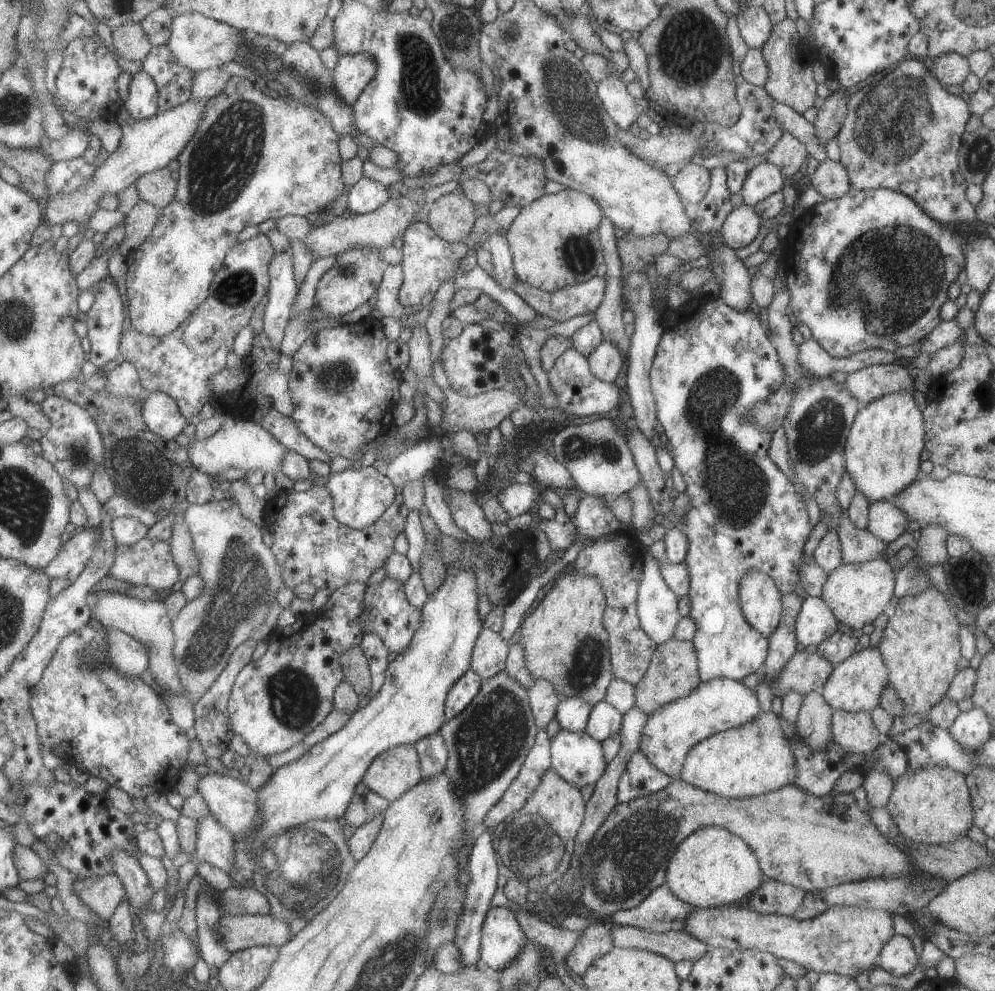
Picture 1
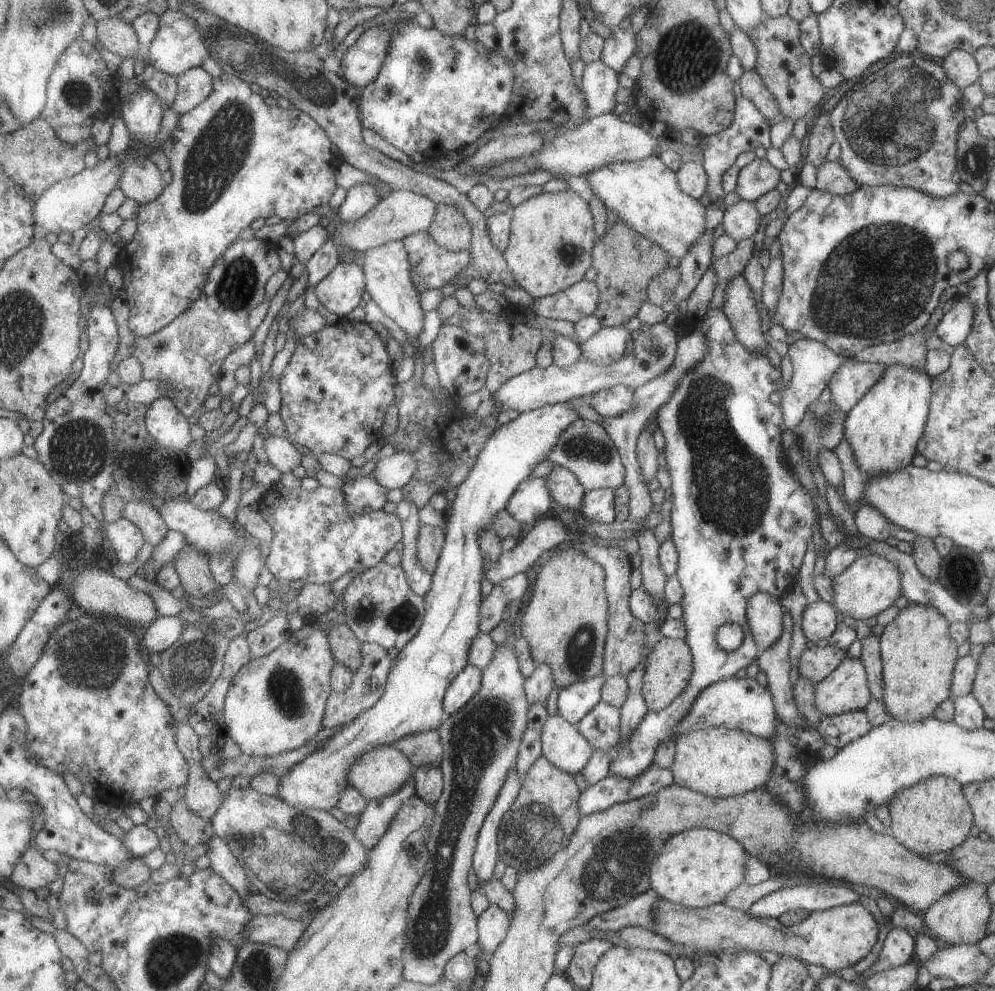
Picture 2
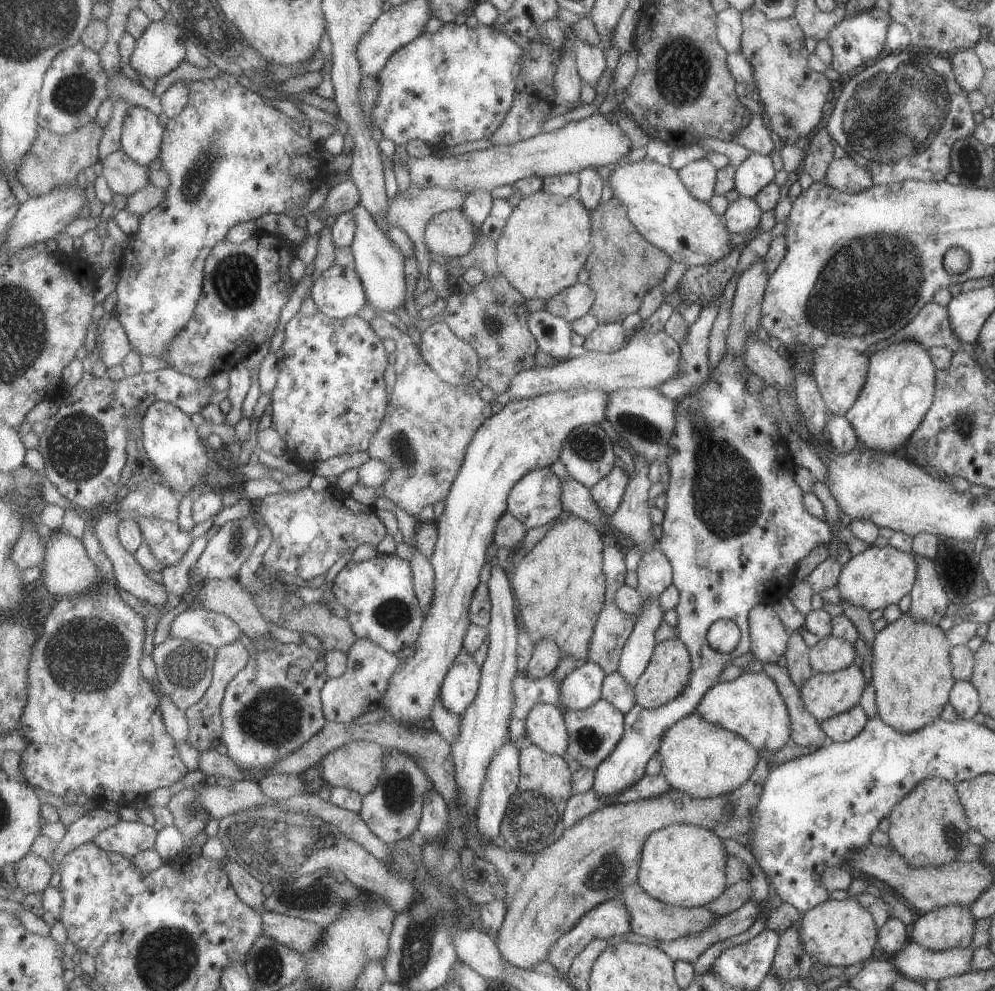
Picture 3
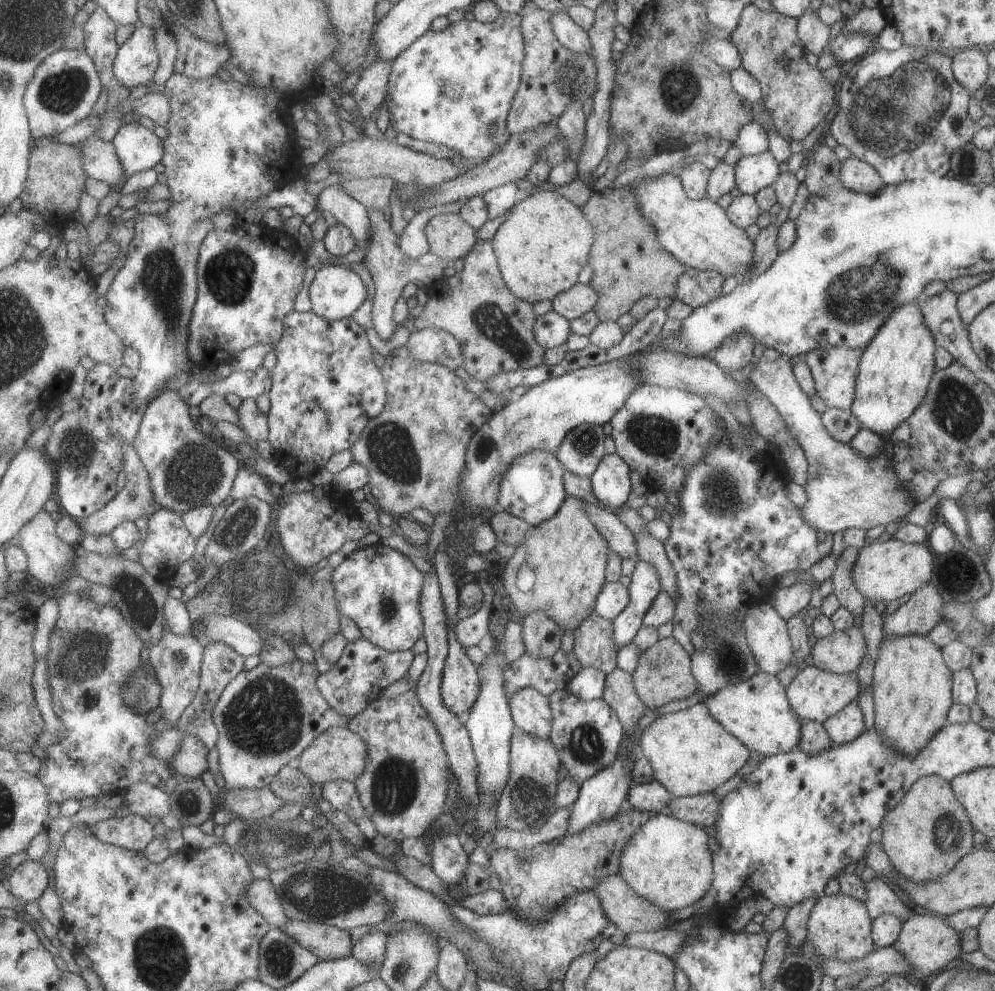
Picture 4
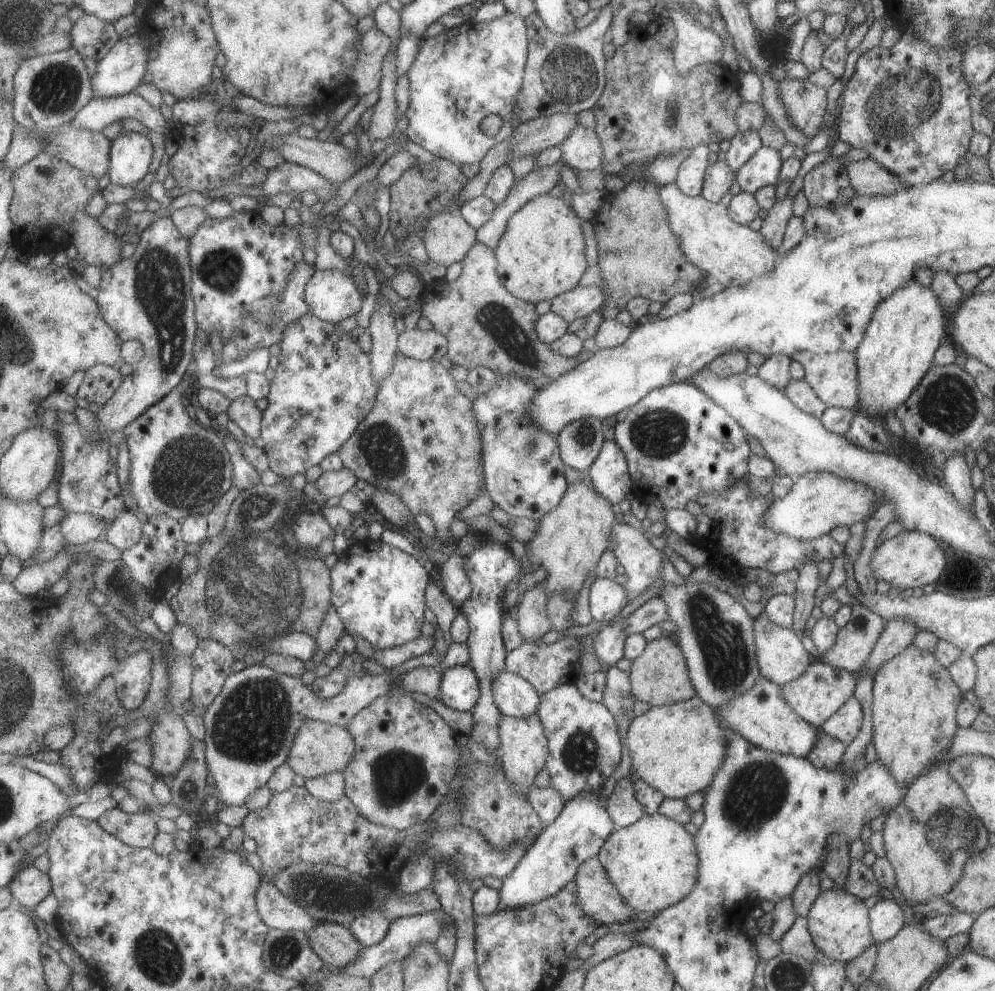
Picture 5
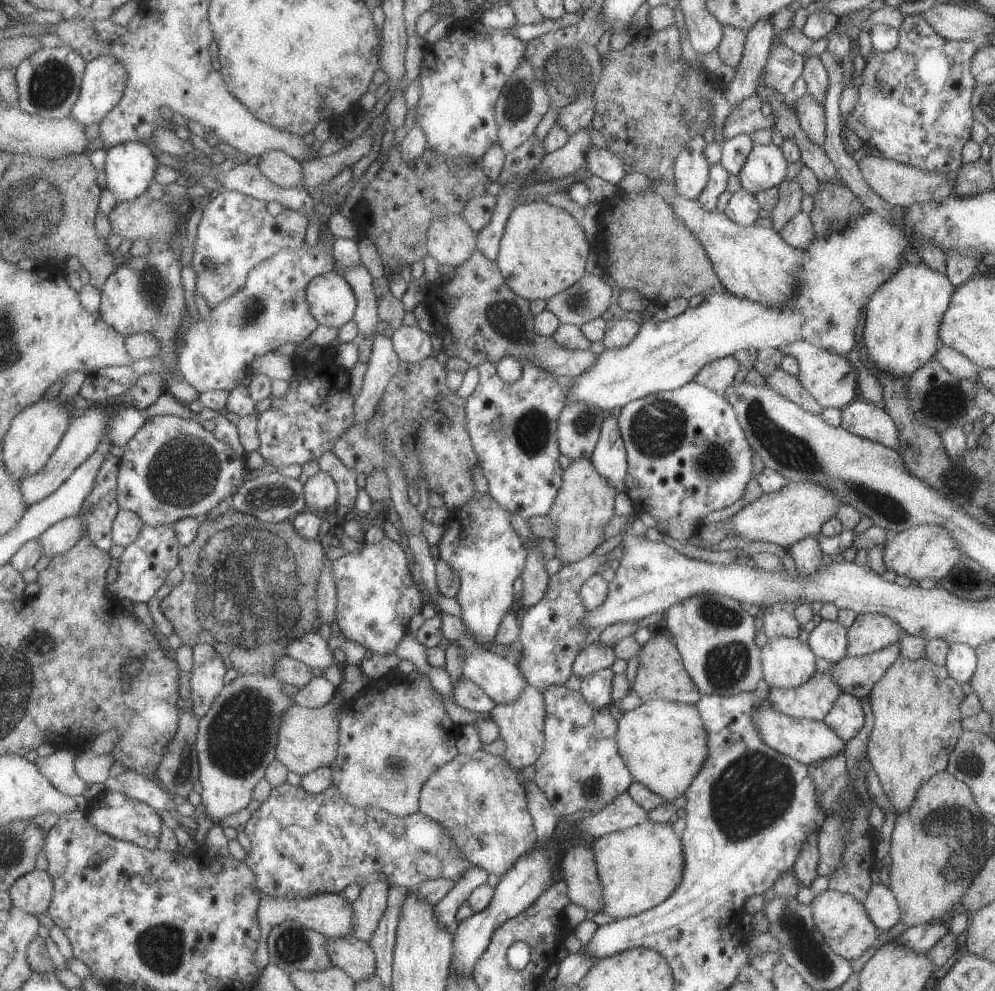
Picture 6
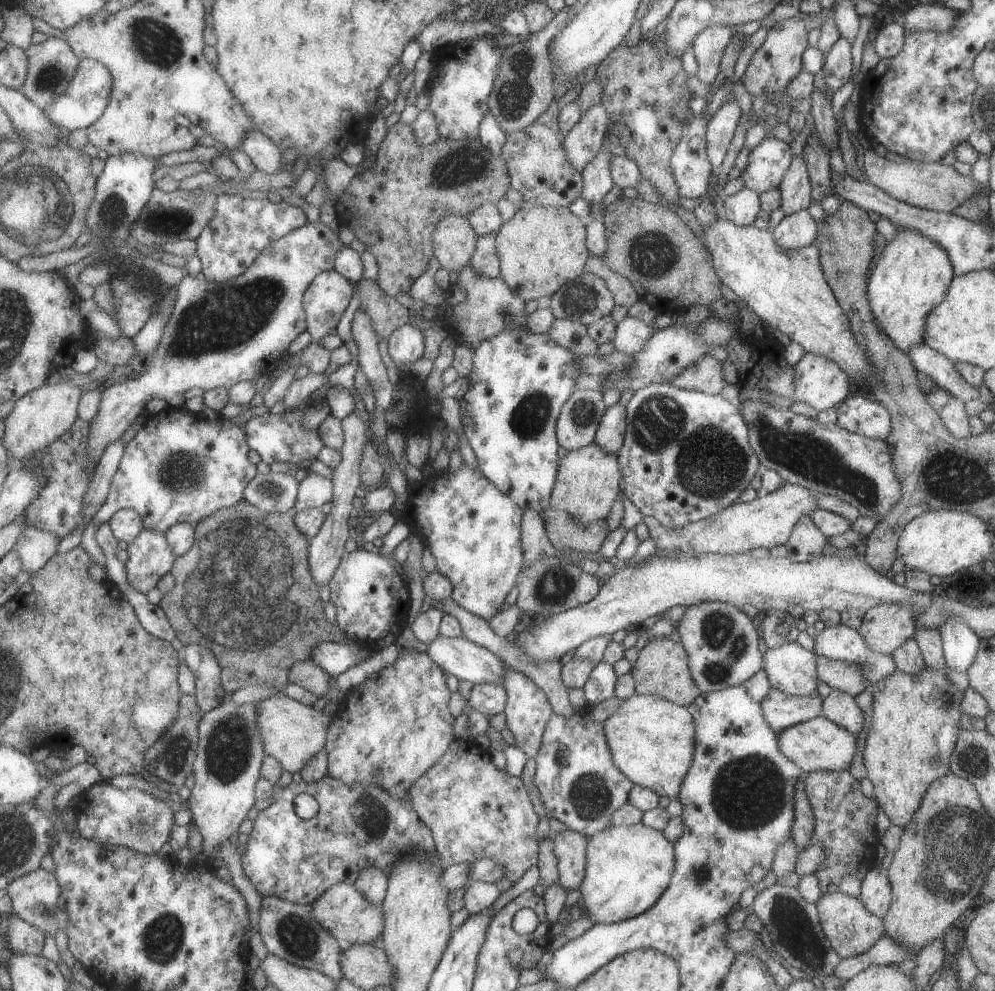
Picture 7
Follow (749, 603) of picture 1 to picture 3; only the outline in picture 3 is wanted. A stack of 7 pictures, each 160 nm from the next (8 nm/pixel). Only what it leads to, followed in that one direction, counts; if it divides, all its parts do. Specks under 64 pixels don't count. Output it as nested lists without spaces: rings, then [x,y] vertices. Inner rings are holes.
[[[756,603],[748,612],[750,652],[755,660],[776,662],[785,654],[788,635],[773,610],[772,604]]]

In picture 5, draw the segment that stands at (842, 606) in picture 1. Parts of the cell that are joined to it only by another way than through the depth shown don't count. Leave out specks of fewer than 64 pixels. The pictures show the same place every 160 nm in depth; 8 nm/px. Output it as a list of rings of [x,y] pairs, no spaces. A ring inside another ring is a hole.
[[[903,530],[890,539],[883,540],[873,551],[870,567],[875,580],[882,580],[889,584],[893,592],[905,588],[919,588],[925,584],[933,584],[945,566],[943,552],[949,552],[931,535],[919,531]]]

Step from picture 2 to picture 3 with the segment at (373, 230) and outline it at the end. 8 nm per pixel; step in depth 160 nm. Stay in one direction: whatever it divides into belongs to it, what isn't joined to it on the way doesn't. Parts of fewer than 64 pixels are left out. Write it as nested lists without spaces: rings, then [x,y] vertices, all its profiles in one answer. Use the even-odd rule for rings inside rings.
[[[411,183],[407,190],[399,191],[390,201],[387,210],[384,212],[384,218],[392,226],[399,226],[415,244],[415,258],[417,262],[418,272],[427,273],[429,266],[428,248],[424,243],[424,230],[429,219],[440,212],[446,210],[460,210],[462,208],[463,199],[467,193],[453,189],[448,191],[439,187],[418,187],[417,184]]]

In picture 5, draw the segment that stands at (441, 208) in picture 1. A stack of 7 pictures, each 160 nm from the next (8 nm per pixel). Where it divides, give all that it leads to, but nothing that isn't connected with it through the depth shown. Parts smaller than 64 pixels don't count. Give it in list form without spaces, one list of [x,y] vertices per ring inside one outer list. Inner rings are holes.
[[[437,213],[430,217],[421,237],[429,260],[445,267],[462,261],[477,241],[476,230],[455,213]]]

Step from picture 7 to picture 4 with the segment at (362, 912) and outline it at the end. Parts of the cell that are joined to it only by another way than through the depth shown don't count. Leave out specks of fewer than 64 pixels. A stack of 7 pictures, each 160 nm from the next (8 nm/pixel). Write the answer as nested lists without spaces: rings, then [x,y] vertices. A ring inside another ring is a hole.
[[[256,878],[253,884],[248,886],[248,897],[252,905],[268,919],[271,926],[280,928],[291,920],[288,914],[285,914],[276,886],[270,878],[264,880]]]

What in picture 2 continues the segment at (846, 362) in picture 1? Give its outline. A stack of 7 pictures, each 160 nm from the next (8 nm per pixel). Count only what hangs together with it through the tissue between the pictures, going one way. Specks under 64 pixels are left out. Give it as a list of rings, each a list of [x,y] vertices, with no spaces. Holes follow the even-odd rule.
[[[925,328],[904,336],[898,341],[865,347],[851,358],[856,363],[877,363],[885,365],[901,365],[918,372],[924,371],[926,361],[926,340],[932,335]],[[805,337],[788,344],[786,354],[792,363],[792,375],[788,383],[779,390],[782,407],[781,428],[793,430],[799,424],[807,405],[819,397],[821,390],[825,388],[833,373],[841,363],[846,361],[846,358],[835,354],[822,342]]]

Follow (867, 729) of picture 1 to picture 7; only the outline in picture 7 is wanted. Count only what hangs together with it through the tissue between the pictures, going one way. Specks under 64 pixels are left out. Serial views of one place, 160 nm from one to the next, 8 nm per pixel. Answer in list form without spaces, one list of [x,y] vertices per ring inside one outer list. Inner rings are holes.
[[[831,689],[829,694],[822,698],[821,714],[853,736],[859,734],[863,728],[863,712],[846,692]]]

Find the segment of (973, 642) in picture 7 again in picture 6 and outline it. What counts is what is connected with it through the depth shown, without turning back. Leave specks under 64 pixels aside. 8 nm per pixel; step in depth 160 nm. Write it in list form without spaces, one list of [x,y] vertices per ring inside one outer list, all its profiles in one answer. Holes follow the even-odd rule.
[[[953,642],[945,654],[944,668],[959,685],[968,683],[976,668],[975,650],[967,644]]]

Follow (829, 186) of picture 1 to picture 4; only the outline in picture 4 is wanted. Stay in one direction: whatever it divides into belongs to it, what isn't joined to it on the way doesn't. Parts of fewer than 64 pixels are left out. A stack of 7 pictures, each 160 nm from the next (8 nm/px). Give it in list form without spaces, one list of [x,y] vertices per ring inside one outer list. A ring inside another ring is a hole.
[[[851,156],[840,162],[839,178],[843,188],[856,193],[876,193],[884,185],[870,164]]]

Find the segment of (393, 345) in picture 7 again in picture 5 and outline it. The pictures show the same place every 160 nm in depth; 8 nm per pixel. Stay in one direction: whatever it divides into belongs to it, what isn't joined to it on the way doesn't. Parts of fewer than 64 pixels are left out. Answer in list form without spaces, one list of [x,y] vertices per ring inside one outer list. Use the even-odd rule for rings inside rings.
[[[414,328],[400,334],[398,347],[408,357],[420,361],[438,361],[448,352],[448,339],[433,329],[421,332]]]

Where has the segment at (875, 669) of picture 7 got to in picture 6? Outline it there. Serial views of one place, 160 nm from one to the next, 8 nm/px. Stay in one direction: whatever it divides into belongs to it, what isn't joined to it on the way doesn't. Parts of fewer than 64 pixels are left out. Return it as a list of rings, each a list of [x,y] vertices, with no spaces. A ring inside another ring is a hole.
[[[821,620],[811,632],[806,642],[815,657],[828,664],[846,657],[847,630],[836,621]]]

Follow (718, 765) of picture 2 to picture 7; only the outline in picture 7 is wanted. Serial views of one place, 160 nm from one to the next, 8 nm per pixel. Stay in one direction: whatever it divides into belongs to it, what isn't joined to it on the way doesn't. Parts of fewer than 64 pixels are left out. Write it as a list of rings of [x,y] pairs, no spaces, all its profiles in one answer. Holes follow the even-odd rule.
[[[634,693],[606,718],[604,735],[614,765],[634,785],[674,800],[694,755],[694,720],[686,707],[655,695]]]

